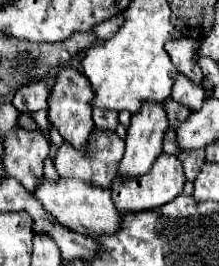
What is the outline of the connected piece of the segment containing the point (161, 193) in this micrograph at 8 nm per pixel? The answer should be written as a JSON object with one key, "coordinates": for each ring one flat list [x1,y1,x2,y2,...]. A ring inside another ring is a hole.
{"coordinates":[[161,153,151,171,143,177,119,177,117,183,111,185,111,195,113,195,113,203,119,211,147,211,147,209,155,209,161,207,165,203,169,203,171,199,175,199,181,189,185,185,185,175,183,175,183,167,179,163,179,159,175,155,167,155]]}

